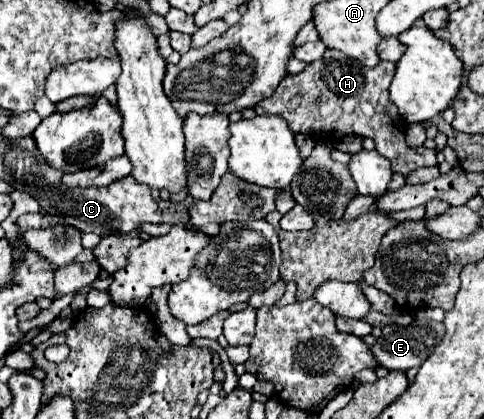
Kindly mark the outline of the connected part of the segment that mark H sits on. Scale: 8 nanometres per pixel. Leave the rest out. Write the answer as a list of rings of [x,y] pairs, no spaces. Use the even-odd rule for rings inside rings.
[[[329,48],[321,60],[311,62],[303,72],[285,76],[277,92],[271,98],[261,100],[253,110],[257,114],[281,116],[293,134],[307,134],[315,140],[339,140],[351,134],[367,136],[375,142],[377,152],[391,162],[391,170],[399,174],[409,174],[421,166],[437,166],[437,150],[425,146],[409,148],[405,144],[405,122],[397,108],[389,104],[393,72],[395,64],[391,62],[379,62],[375,68],[367,68],[351,56]],[[363,104],[373,104],[373,116],[363,112]]]

